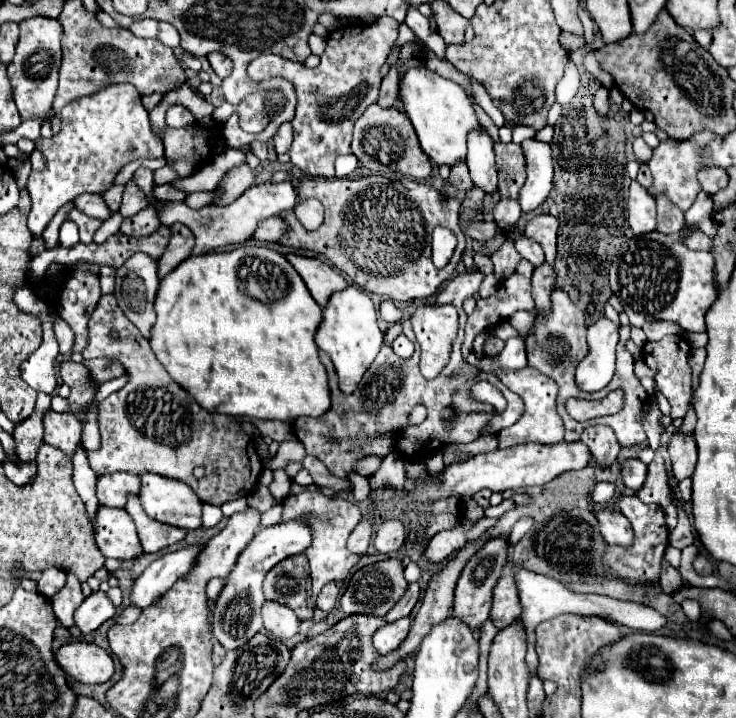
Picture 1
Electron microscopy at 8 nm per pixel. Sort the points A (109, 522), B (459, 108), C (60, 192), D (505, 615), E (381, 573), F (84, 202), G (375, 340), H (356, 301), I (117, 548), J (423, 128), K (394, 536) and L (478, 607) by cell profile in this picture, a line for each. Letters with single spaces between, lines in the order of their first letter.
A I
B J
C
D
E
F
G H
K
L

